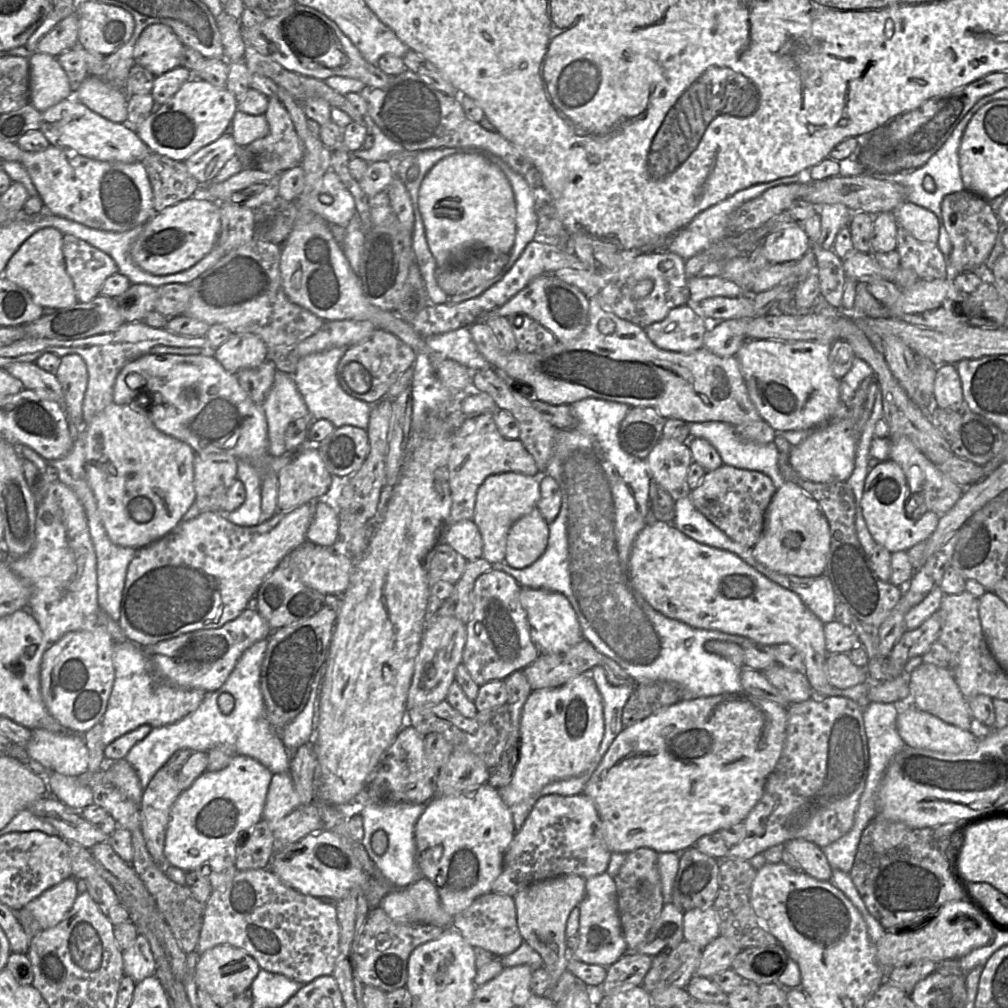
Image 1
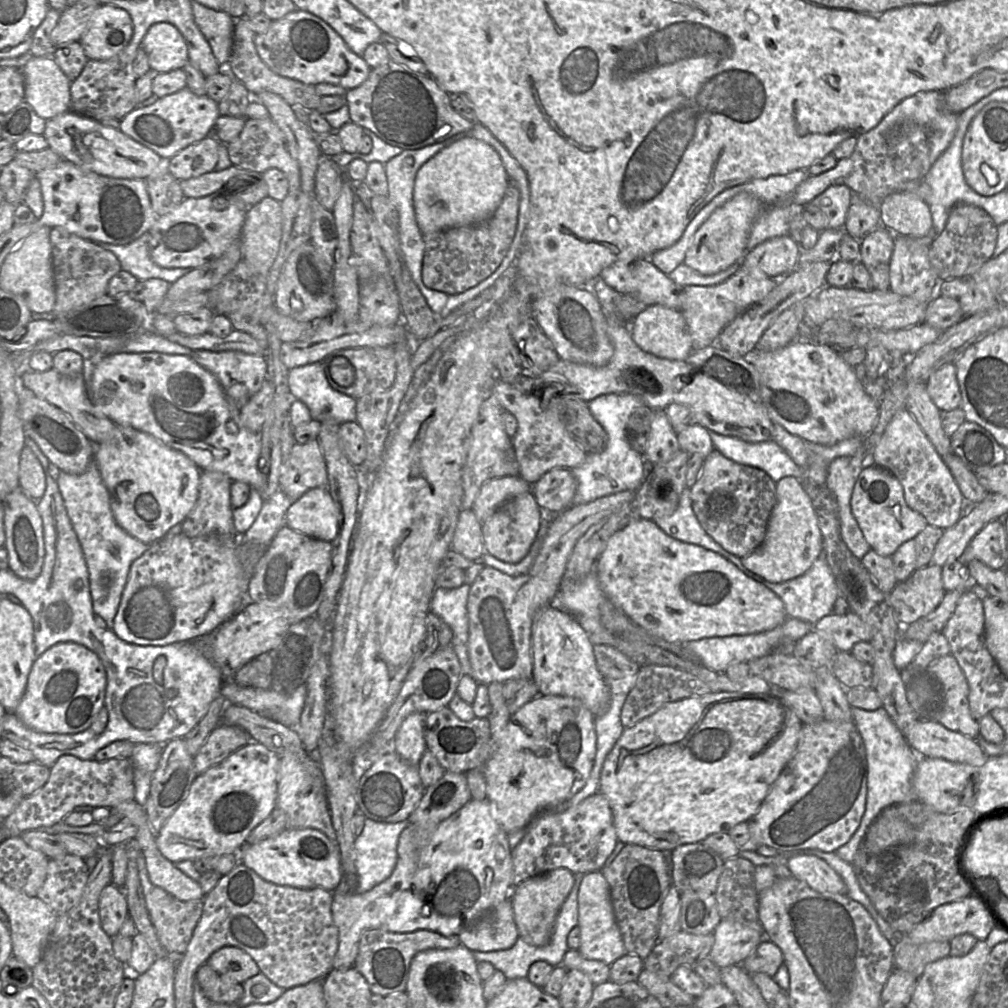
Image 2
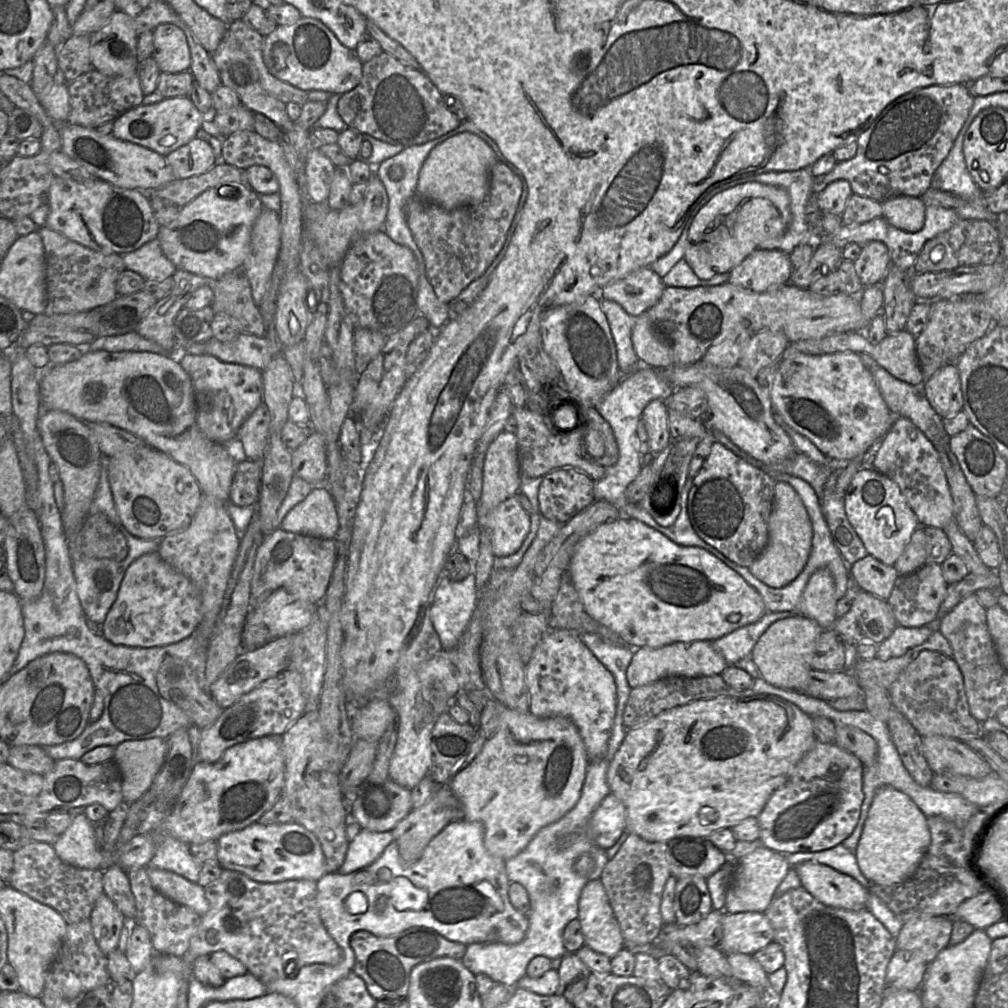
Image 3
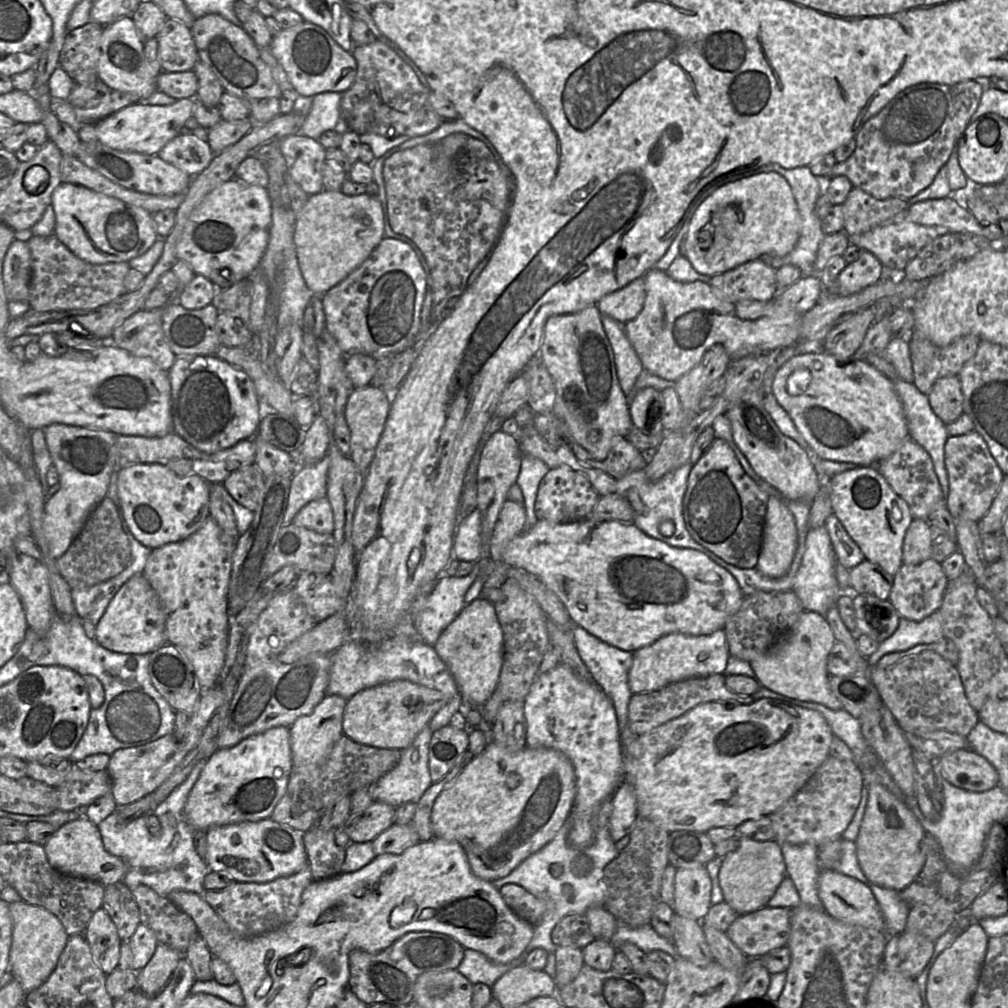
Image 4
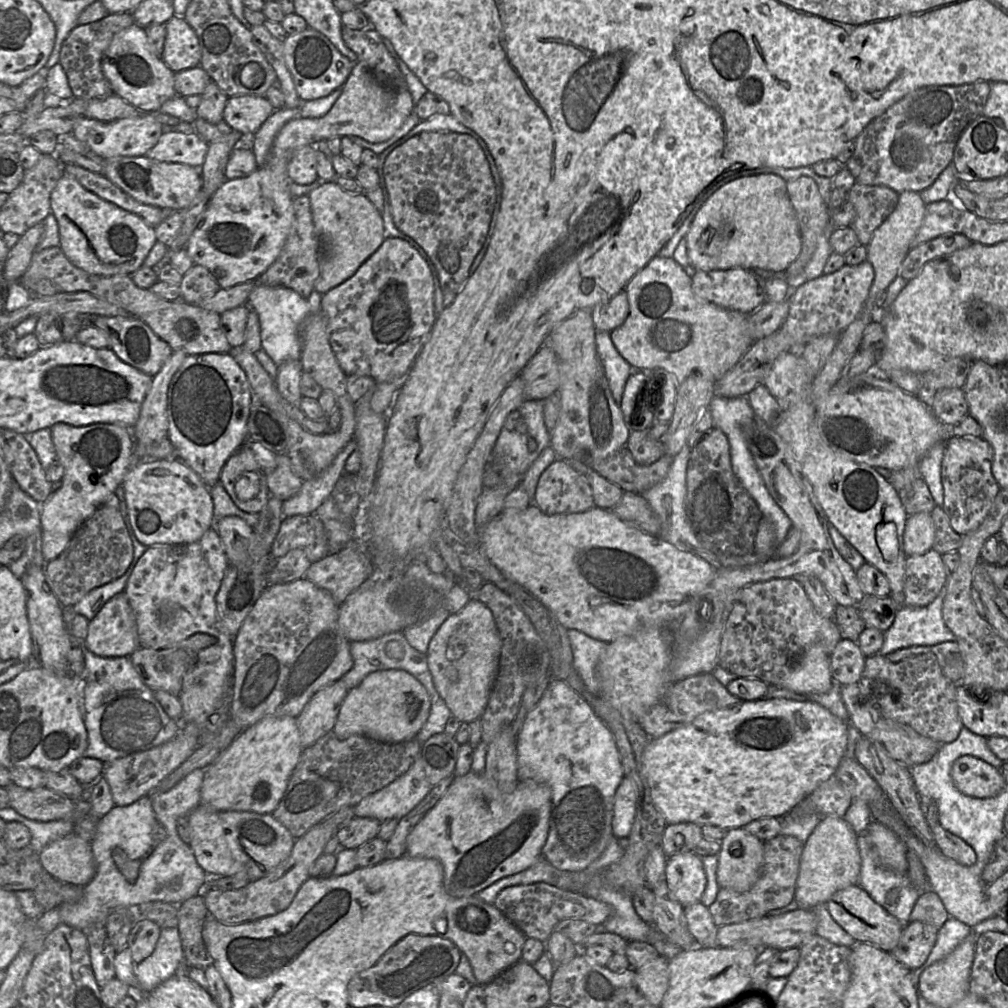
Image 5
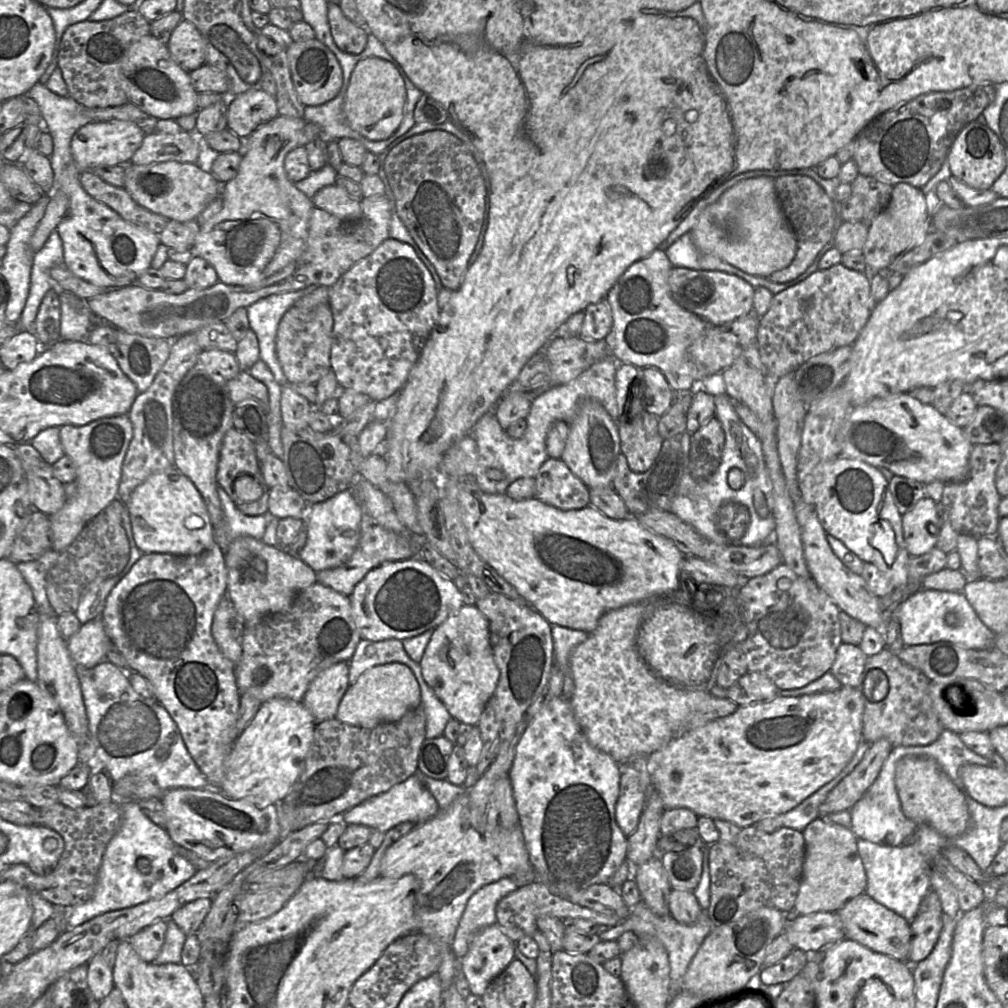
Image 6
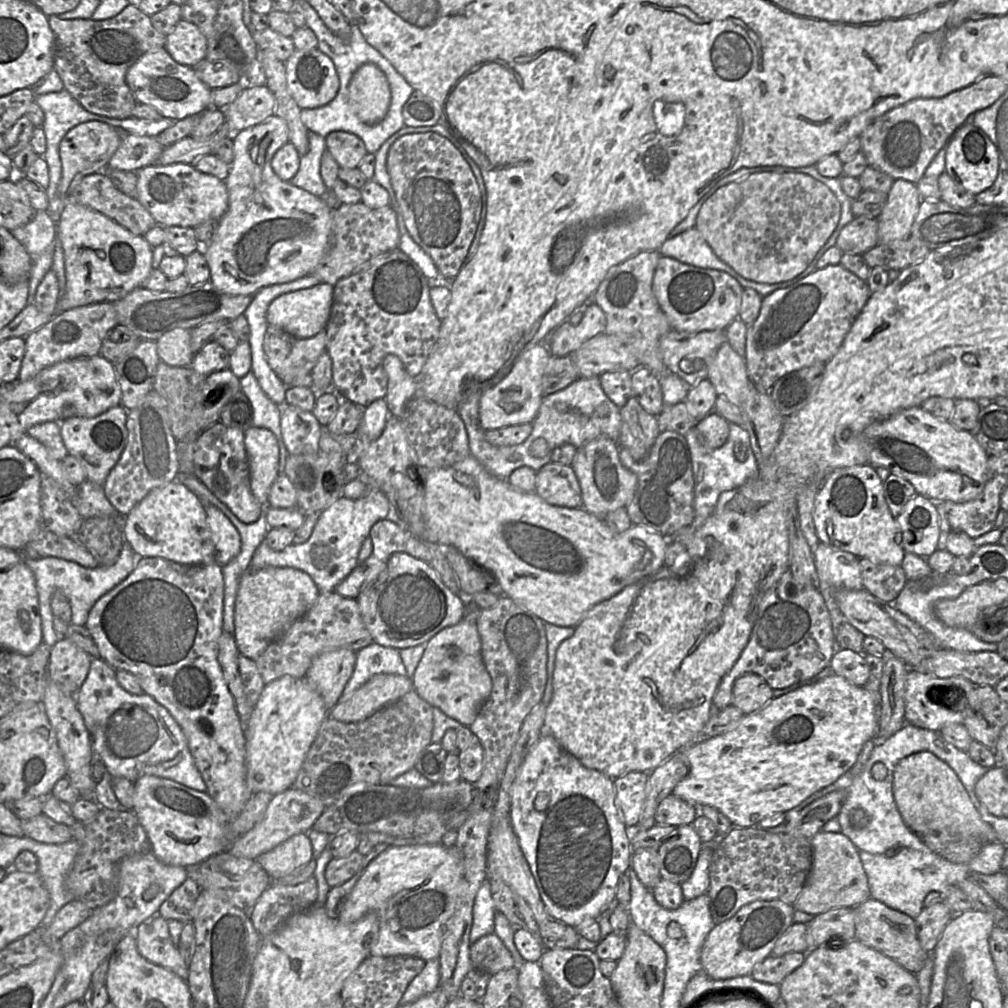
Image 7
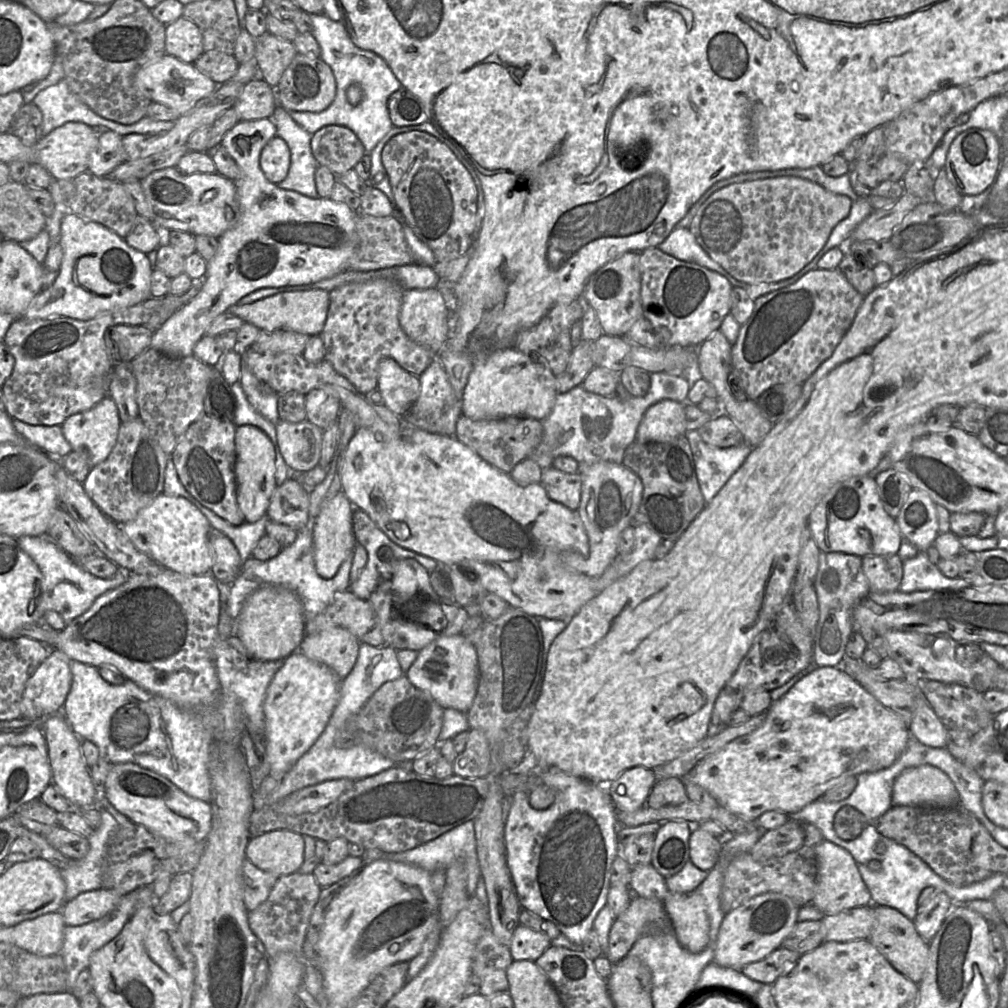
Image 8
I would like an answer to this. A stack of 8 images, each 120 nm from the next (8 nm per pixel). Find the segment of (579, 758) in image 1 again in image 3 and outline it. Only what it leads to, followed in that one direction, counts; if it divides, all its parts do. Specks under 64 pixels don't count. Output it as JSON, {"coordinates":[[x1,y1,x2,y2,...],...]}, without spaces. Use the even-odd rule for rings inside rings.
{"coordinates":[[505,708,496,732,475,759,451,778,448,786,462,806,464,819,484,826,487,851,506,861,523,851,543,827,558,821,574,807,589,763,582,738,570,719,561,716,540,718,530,712]]}

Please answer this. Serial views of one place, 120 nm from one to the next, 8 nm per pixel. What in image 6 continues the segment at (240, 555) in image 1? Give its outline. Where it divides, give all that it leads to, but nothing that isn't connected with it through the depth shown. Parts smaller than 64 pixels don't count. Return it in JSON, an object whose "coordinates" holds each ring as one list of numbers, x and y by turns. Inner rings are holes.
{"coordinates":[[101,616,82,624,79,630,67,639,67,647,75,665,82,665,92,668,99,662,106,659,110,638,106,632,105,625]]}

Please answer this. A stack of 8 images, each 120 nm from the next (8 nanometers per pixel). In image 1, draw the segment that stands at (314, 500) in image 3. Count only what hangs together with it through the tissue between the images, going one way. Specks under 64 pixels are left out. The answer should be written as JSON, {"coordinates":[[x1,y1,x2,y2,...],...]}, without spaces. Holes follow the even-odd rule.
{"coordinates":[[319,499,315,503,314,516,307,531,307,540,315,544,332,547,338,537,339,516,335,506,326,499]]}

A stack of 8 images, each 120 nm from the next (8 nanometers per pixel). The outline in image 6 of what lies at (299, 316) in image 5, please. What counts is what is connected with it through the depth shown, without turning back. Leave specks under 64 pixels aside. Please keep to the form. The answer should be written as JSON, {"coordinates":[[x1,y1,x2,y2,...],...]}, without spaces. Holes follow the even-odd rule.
{"coordinates":[[317,285,273,294,264,297,246,308,249,329,254,331,259,346,259,359,269,367,274,379,280,385,286,384,285,376,276,355,276,335,283,315,294,306,300,298,310,294]]}

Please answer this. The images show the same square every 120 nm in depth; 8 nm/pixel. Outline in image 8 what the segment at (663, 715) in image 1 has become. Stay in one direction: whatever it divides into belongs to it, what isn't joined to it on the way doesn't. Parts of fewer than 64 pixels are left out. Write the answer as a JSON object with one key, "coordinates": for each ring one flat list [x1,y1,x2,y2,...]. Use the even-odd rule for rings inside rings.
{"coordinates":[[817,667,800,679,765,712,764,723,700,761,688,774,717,802,746,821,757,821,767,811,793,815,820,799,850,776,891,766,906,749,911,734,902,718,882,705,840,667]]}

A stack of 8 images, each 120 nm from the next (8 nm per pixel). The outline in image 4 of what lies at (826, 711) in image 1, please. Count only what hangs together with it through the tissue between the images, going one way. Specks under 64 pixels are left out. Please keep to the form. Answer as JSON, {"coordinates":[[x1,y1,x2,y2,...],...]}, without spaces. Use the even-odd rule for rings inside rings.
{"coordinates":[[829,756,806,784,778,811,770,816,775,841,780,845,823,843,842,838,851,823,861,800,863,777,856,763,840,761]]}

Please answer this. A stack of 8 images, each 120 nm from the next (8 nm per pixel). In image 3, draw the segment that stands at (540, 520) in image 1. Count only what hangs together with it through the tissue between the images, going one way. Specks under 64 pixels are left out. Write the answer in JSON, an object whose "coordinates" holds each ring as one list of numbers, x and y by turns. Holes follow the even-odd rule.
{"coordinates":[[517,495,500,503,486,519,485,529,492,540,496,557,514,554,530,530,530,514,521,506]]}

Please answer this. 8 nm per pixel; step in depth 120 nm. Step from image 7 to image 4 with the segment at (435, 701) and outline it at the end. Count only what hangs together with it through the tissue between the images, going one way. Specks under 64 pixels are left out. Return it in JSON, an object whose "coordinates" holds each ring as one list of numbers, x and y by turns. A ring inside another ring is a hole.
{"coordinates":[[479,597,464,606,458,616,442,632,434,649,453,676,464,705,483,706,497,687,504,656,503,631,494,604]]}

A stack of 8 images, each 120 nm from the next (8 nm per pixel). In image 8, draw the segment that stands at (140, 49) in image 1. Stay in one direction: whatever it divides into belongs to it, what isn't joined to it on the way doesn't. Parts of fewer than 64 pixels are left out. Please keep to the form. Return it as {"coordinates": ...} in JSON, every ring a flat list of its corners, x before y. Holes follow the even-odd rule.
{"coordinates":[[184,16,167,24,165,51,183,62,195,63,204,53,203,38,198,26]]}

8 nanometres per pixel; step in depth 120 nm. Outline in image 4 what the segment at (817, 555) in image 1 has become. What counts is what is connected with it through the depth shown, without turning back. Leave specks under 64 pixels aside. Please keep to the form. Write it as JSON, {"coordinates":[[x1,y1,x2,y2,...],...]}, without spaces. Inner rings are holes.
{"coordinates":[[769,496,756,569,770,578,784,576,792,564,797,546,794,515,783,498]]}

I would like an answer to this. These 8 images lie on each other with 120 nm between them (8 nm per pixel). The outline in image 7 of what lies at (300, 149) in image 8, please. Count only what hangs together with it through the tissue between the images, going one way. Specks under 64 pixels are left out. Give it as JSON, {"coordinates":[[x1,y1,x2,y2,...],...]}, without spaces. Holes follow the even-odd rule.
{"coordinates":[[308,130,308,152,300,157,296,175,289,181,314,196,325,196,328,189,320,174,320,161,326,150,325,138]]}

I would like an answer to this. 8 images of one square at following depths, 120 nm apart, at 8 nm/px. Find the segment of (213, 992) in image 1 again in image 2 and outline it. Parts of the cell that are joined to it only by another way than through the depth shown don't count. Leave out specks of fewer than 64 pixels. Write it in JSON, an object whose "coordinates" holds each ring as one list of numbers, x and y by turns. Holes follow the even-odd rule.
{"coordinates":[[225,946,215,951,206,964,226,984,242,984,260,972,255,961,247,953,232,946]]}

